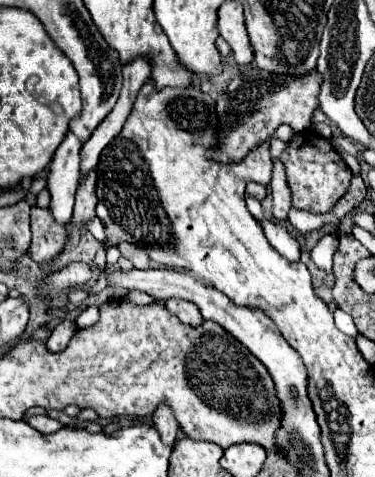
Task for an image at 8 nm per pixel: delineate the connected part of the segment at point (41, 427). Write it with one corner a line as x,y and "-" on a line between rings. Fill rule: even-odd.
37,415
37,417
29,417
29,421
27,421
33,429
37,429
37,431
41,431
41,433
55,433
55,431
59,431
61,427
63,427
63,423
61,421
57,421
57,419
51,419
51,417
45,417
45,415

